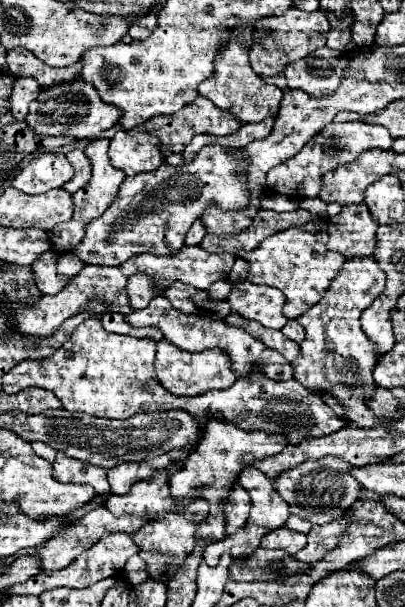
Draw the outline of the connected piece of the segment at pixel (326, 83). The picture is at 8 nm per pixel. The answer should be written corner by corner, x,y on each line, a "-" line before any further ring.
322,47
312,55
290,63
284,75
290,89
302,89
318,99
336,91
344,77
344,69
338,69
338,51

